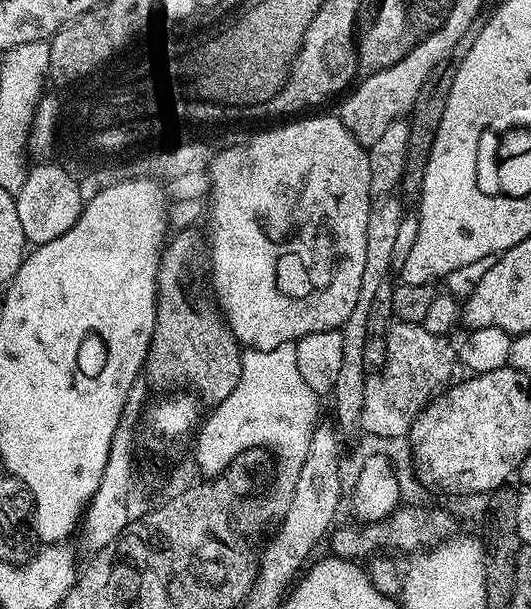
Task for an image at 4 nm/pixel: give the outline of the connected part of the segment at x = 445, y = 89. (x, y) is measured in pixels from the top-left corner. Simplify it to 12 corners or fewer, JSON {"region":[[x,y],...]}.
{"region":[[473,31],[432,70],[408,113],[400,192],[422,195],[424,174]]}

